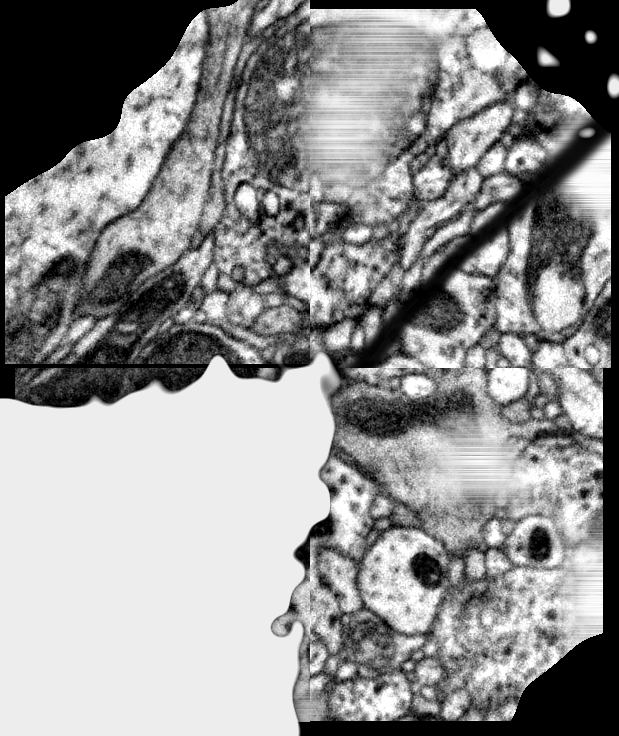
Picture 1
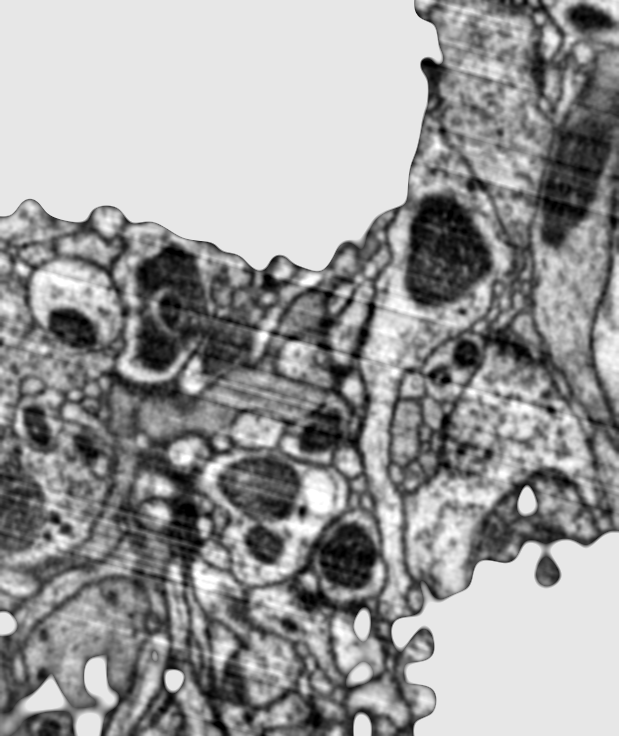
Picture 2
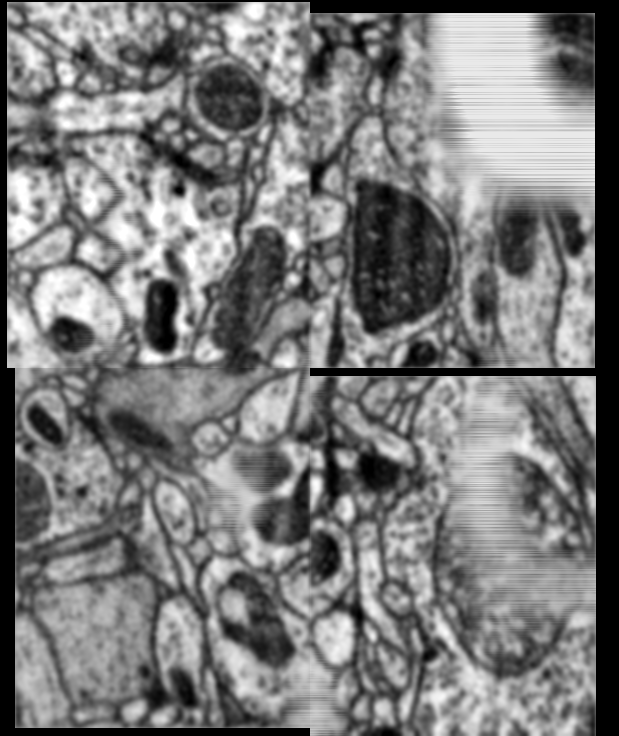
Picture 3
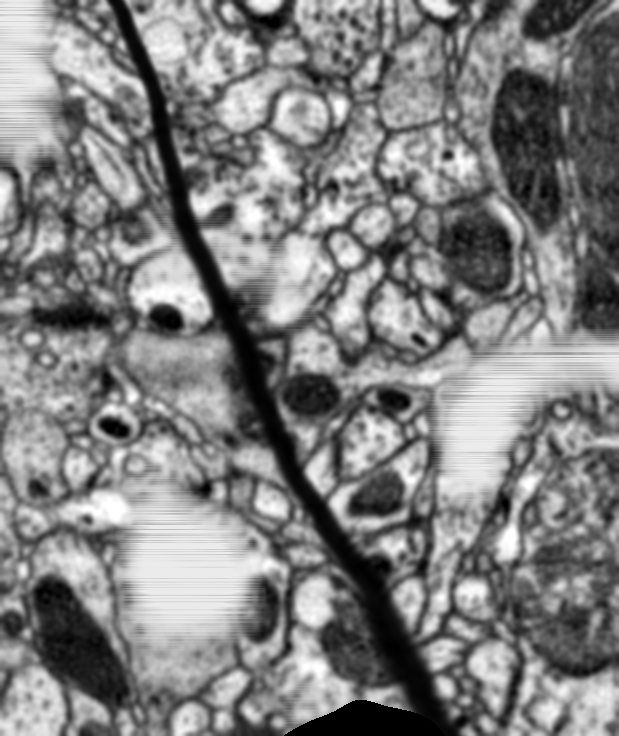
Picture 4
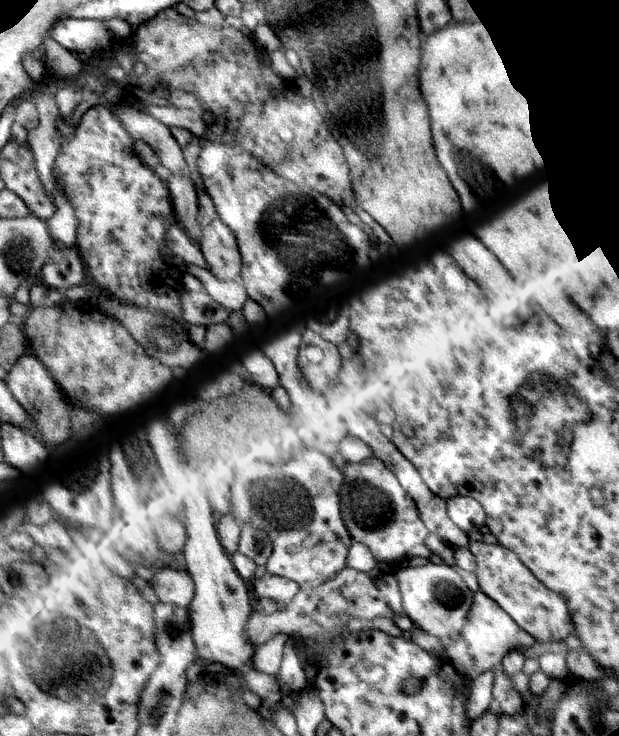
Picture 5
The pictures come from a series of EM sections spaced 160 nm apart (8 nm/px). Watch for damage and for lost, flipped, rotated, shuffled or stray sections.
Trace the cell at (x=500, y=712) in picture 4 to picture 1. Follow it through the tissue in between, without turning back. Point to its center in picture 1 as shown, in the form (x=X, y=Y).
(x=466, y=139)

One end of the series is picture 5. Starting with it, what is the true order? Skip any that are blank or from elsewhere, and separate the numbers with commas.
5, 2, 3, 1, 4

